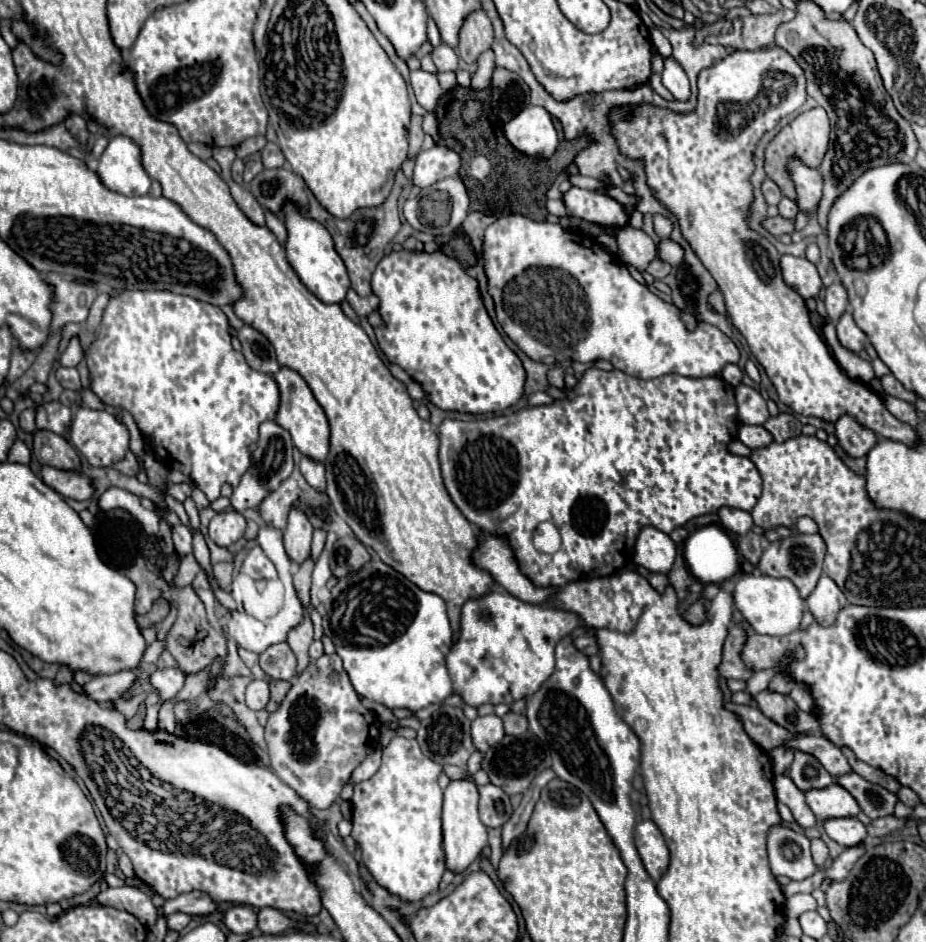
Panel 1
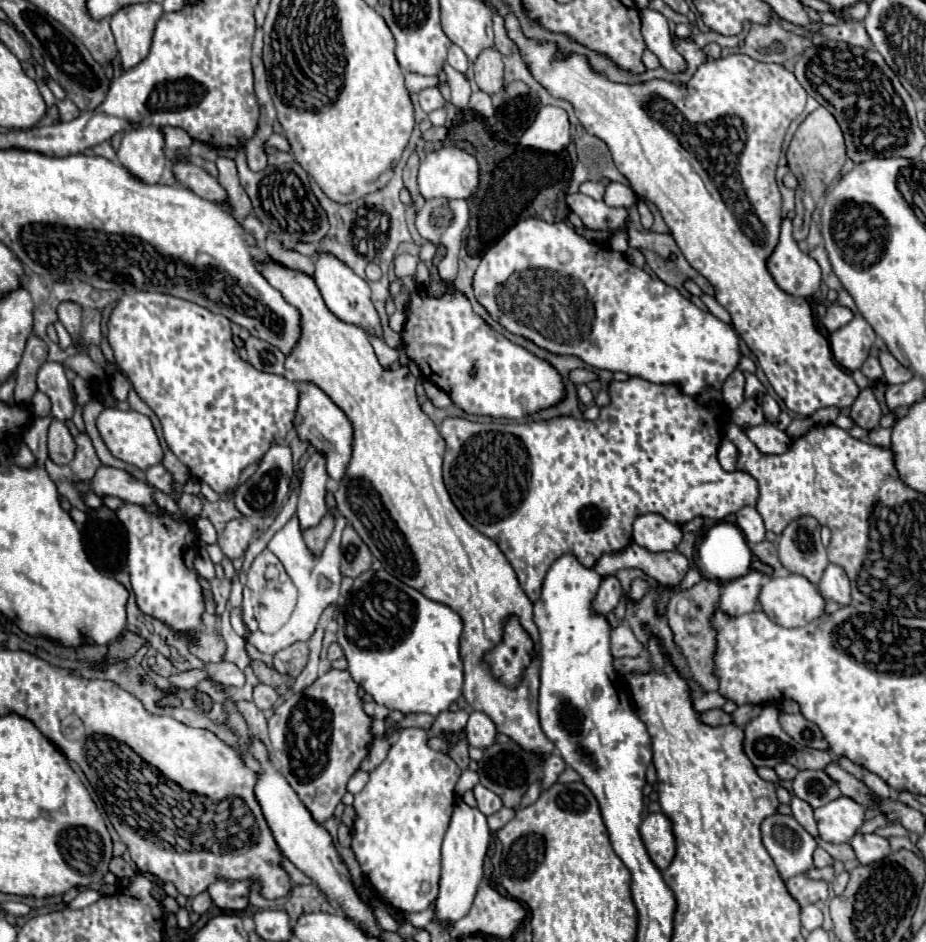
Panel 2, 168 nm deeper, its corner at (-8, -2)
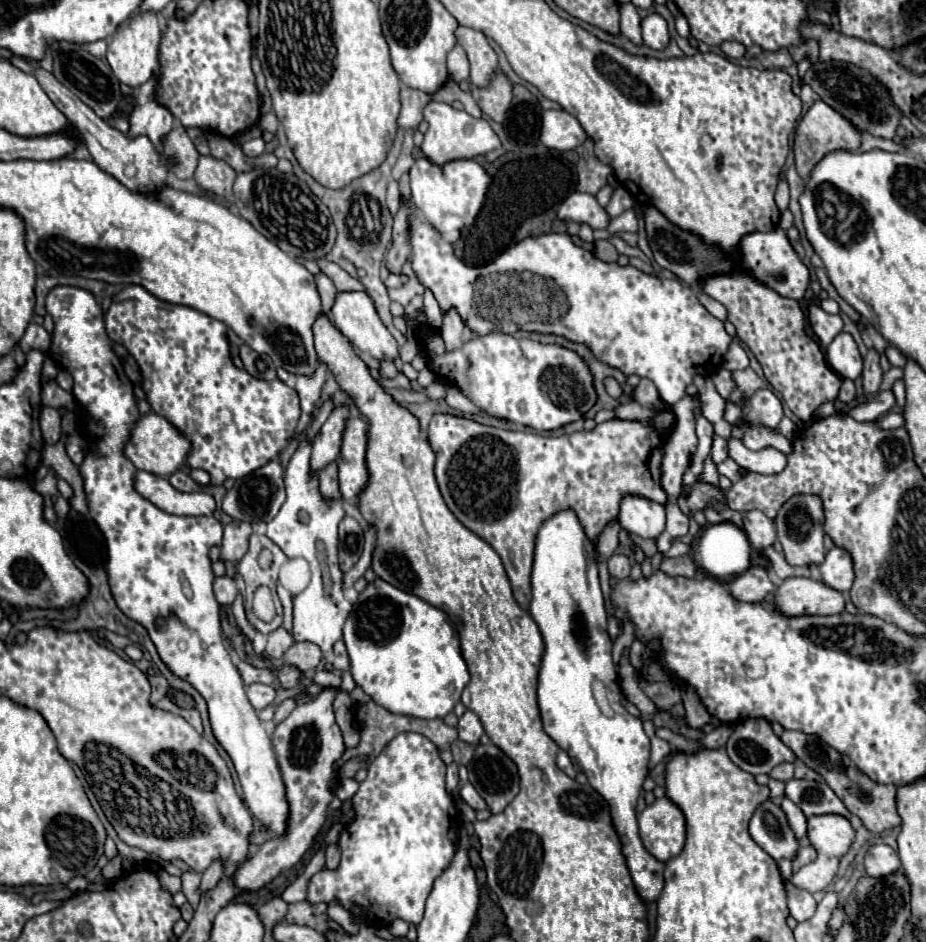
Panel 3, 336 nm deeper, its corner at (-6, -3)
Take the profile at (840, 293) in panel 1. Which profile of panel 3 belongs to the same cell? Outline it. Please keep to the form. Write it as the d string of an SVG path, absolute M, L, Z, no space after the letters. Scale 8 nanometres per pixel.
M815 305L809 307L809 325L815 337L819 339L821 349L825 349L835 339L835 335L841 333L843 329L843 321L839 315L829 315L821 307L815 307Z

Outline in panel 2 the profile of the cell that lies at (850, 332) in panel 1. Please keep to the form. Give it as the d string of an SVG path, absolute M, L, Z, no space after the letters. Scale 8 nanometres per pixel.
M855 316L849 324L835 330L829 338L833 356L837 364L847 368L849 372L861 368L861 364L867 360L871 346L875 344L875 332L873 328L863 320L863 316Z

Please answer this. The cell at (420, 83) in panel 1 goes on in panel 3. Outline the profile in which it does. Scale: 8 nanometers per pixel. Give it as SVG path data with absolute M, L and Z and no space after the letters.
M431 101L425 107L423 115L425 115L425 121L429 123L429 129L425 133L425 141L423 141L421 149L433 163L443 165L443 163L455 161L455 159L473 159L477 155L485 155L487 151L501 147L501 141L493 133L487 119L475 119L475 117L467 115L465 111L457 111L451 105L437 103L437 101Z

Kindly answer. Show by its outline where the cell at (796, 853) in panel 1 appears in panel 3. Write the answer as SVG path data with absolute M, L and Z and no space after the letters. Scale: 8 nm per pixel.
M765 801L755 809L749 821L749 835L775 861L783 857L795 859L797 855L799 843L787 823L787 817L783 809L773 805L771 801Z

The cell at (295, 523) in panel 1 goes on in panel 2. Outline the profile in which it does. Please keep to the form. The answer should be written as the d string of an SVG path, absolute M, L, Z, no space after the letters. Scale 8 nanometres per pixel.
M313 452L303 468L303 482L297 504L297 518L303 532L315 528L321 522L321 518L327 514L327 506L325 506L327 480L329 474L325 470L325 460L319 452Z

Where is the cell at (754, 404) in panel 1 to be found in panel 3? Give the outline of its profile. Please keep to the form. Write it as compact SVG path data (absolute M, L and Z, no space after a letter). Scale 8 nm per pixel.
M759 389L749 405L743 407L743 419L755 427L777 427L783 419L783 407L781 401L775 397L771 389Z

